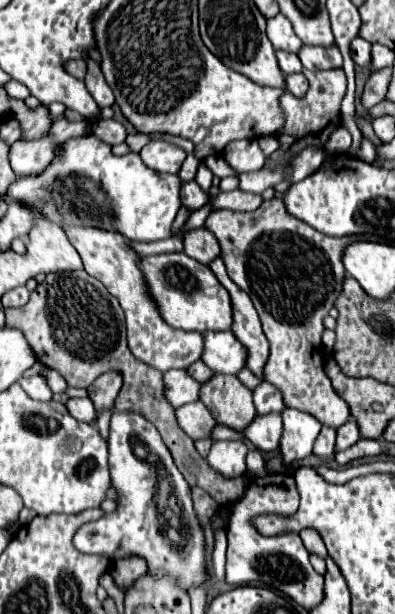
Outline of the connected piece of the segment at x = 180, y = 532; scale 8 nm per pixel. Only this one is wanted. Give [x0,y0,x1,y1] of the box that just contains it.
[72,412,210,590]

